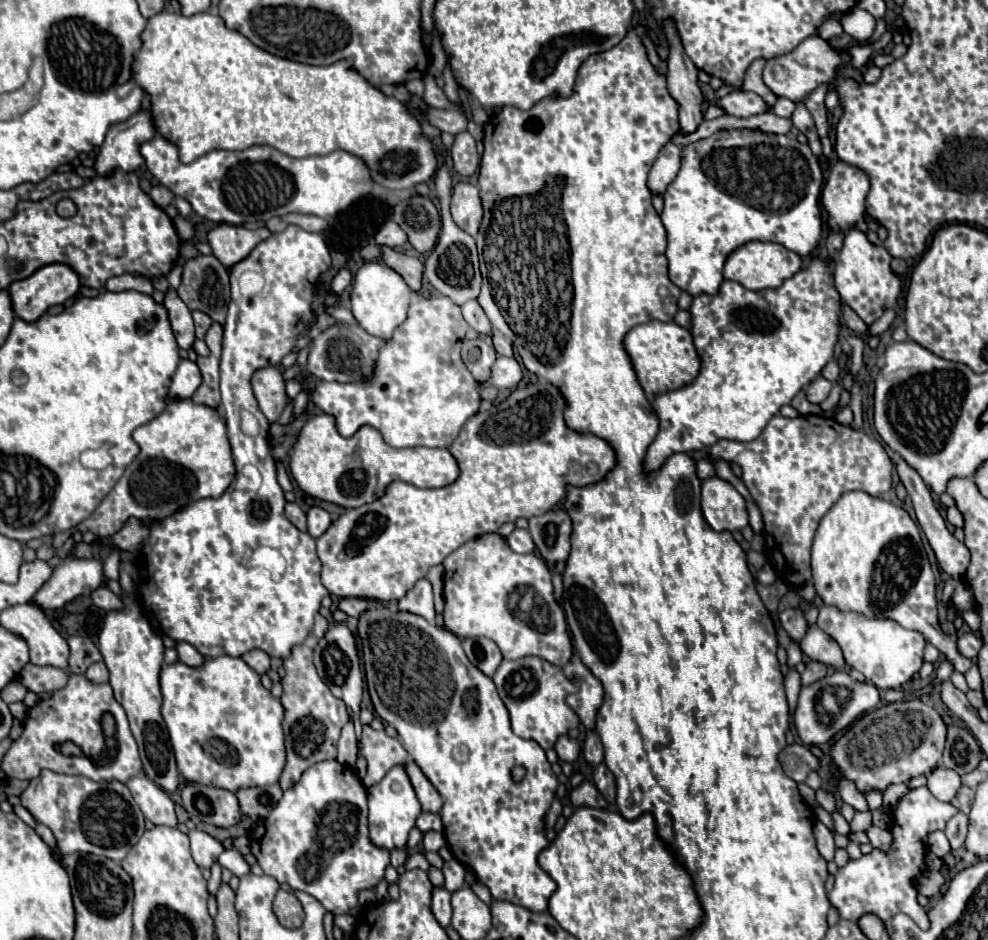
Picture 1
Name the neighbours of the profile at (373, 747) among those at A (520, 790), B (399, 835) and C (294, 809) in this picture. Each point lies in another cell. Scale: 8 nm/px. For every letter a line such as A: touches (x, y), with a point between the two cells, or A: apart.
A: touches (403, 747)
B: touches (385, 774)
C: touches (363, 783)

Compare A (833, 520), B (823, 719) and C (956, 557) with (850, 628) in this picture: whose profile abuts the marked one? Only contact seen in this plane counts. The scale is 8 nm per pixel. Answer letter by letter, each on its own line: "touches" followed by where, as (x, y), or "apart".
A: touches (878, 617)
B: touches (875, 685)
C: apart

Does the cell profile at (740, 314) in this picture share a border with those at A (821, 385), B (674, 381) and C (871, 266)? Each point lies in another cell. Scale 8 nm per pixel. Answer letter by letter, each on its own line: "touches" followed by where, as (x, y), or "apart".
A: touches (810, 382)
B: touches (697, 373)
C: touches (834, 283)

